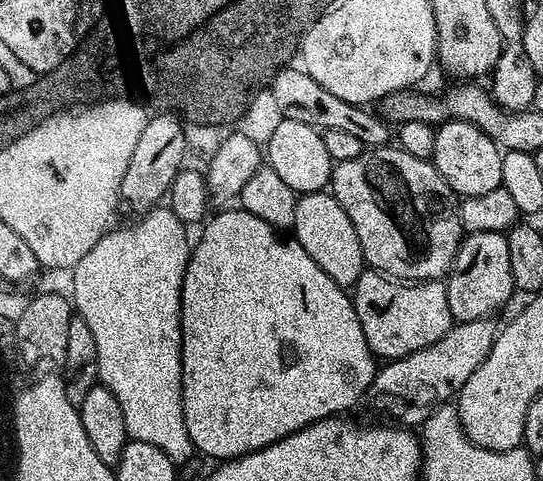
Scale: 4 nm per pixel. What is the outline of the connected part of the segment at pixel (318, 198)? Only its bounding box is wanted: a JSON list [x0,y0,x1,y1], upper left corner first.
[291,193,367,288]

